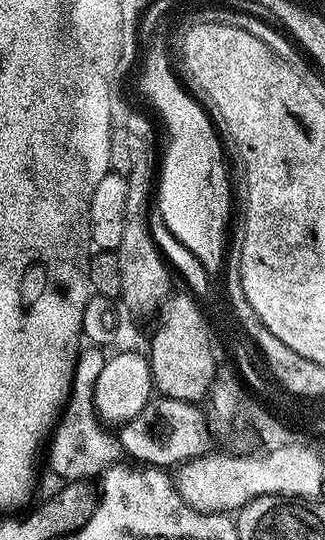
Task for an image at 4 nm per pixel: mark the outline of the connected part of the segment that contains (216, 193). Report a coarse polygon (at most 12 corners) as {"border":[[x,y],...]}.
{"border":[[164,60],[147,103],[170,234],[223,273],[232,188],[217,125]]}

